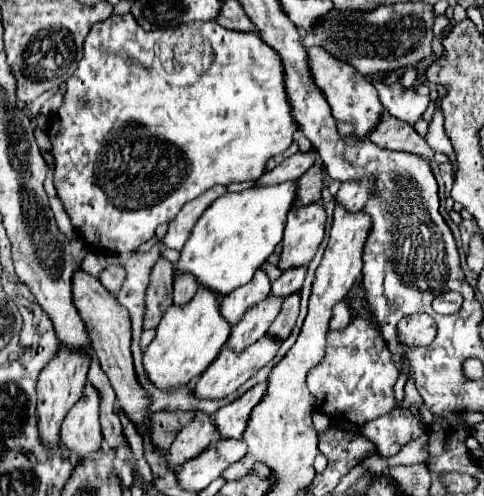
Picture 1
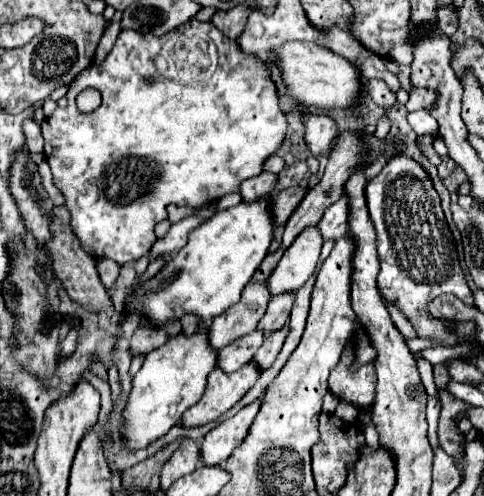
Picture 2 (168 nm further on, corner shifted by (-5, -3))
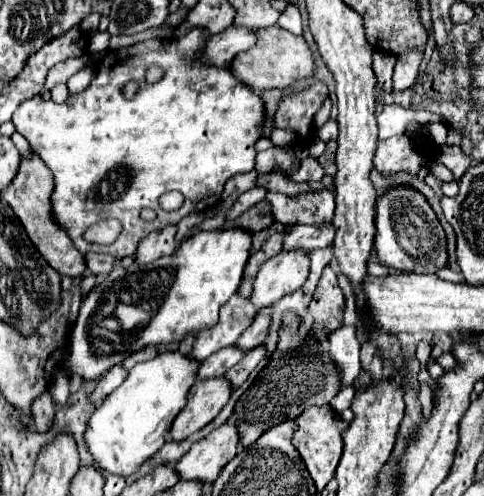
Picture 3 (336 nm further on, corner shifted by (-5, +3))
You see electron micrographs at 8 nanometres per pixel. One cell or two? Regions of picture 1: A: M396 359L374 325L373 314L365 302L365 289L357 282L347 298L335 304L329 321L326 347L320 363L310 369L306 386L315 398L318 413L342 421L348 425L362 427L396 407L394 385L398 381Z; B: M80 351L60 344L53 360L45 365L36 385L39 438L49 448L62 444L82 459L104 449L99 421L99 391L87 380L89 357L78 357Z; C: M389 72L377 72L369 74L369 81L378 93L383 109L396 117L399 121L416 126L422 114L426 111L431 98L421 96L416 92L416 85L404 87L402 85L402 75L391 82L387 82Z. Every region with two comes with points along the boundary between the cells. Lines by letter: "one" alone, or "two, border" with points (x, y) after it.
A: two, border (346, 298), (350, 310), (348, 322), (342, 328), (329, 330)
B: two, border (86, 379), (79, 399), (64, 415), (60, 423), (59, 436), (61, 443)
C: one

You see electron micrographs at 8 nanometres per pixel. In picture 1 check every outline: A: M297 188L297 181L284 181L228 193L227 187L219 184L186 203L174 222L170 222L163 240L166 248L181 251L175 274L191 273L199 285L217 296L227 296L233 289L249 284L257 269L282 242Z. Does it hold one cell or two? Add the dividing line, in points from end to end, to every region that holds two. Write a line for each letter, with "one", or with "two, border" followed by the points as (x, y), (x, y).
A: two, border (227, 192), (222, 194), (197, 219), (181, 250)

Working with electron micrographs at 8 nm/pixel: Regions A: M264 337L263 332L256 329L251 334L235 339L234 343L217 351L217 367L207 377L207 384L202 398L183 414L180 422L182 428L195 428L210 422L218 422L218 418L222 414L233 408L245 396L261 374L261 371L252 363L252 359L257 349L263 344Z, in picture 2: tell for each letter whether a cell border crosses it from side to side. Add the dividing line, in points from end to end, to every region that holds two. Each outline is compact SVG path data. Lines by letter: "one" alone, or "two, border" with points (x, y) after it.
A: two, border (251, 362), (249, 361), (229, 373), (217, 367)

